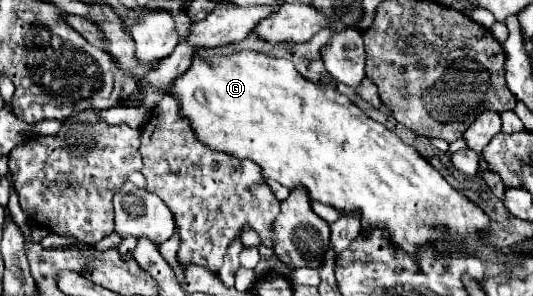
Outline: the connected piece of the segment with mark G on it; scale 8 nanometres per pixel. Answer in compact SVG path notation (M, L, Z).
M237 51L233 55L213 55L207 59L195 55L191 67L179 75L165 93L179 101L181 115L191 123L203 145L237 159L255 161L265 179L275 179L289 189L305 185L313 201L327 203L343 213L355 209L361 211L363 231L385 227L391 233L391 243L401 245L405 251L423 247L437 237L451 235L453 239L463 241L469 253L479 253L487 261L487 277L511 271L513 265L499 263L497 249L481 241L481 229L487 227L489 219L479 207L469 203L459 191L451 189L439 171L435 171L435 167L411 145L403 143L393 131L367 117L335 87L317 85L305 79L289 59L277 59L257 51Z

